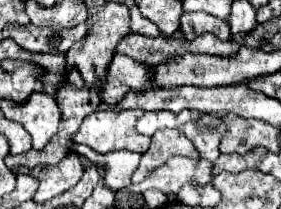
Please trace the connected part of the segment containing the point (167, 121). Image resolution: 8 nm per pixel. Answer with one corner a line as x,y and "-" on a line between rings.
182,110
180,114
174,114
170,111
149,111
138,118
136,122
136,128
138,132
142,134
148,134
152,136
156,130
162,130
162,128
180,128
182,124
194,120
194,112
190,110

